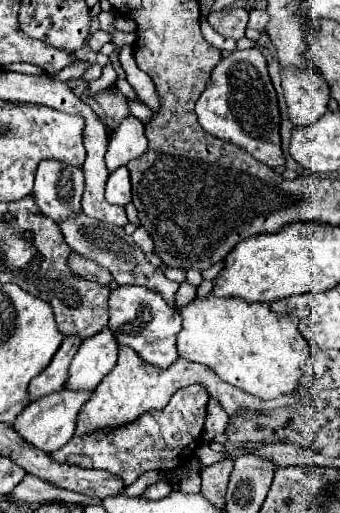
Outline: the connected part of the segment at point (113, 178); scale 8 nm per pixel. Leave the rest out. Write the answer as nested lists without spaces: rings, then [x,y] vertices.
[[[126,167],[110,173],[108,183],[106,183],[106,201],[112,205],[126,205],[132,201],[130,173]]]

